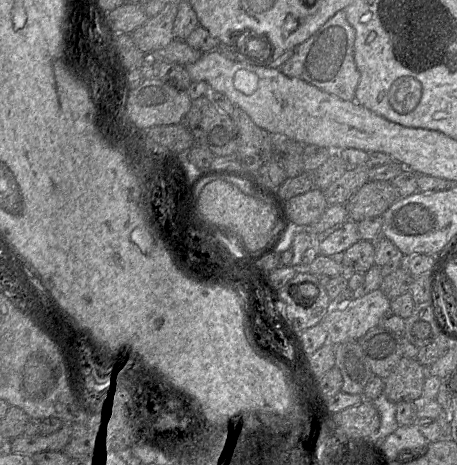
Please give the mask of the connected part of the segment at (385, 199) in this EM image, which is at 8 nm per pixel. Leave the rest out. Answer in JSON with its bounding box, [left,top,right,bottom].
[346,181,398,222]

